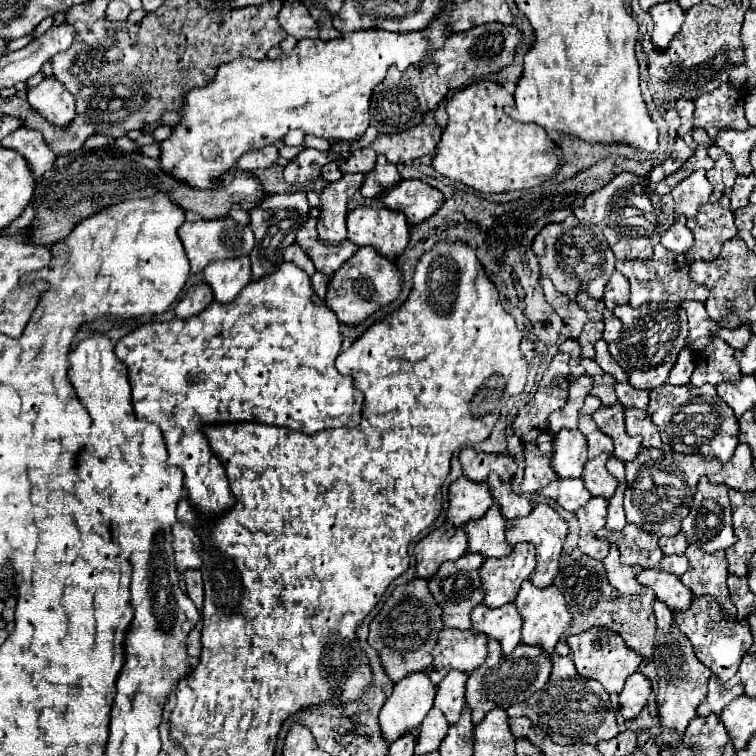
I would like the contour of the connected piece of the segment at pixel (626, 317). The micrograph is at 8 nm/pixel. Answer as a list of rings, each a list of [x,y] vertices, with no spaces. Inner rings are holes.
[[[646,302],[640,308],[618,306],[614,314],[624,322],[624,330],[622,338],[610,344],[610,354],[628,372],[630,384],[638,390],[652,390],[654,386],[664,384],[678,358],[678,352],[684,348],[684,340],[688,334],[686,318],[680,316],[680,306],[670,302]],[[660,336],[668,336],[668,340],[662,344]]]

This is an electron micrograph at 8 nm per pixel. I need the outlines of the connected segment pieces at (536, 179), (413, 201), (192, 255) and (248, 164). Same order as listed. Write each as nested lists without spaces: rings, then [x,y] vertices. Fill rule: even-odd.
[[[478,80],[458,90],[446,104],[448,126],[436,146],[436,156],[432,160],[434,170],[488,194],[534,188],[552,178],[560,164],[560,148],[548,138],[544,128],[514,122],[504,112],[504,106],[512,102],[512,94],[490,80]]]
[[[400,180],[394,188],[380,192],[376,200],[384,200],[384,206],[390,210],[402,210],[408,224],[416,224],[432,216],[442,206],[444,196],[420,180]]]
[[[232,218],[222,220],[200,220],[200,222],[184,222],[178,228],[178,236],[184,244],[184,250],[190,260],[190,270],[200,272],[212,260],[236,258],[242,254],[250,254],[254,246],[254,234],[250,226],[240,226],[240,248],[238,240],[230,238],[230,228],[238,228]],[[230,242],[230,250],[228,250]]]
[[[264,146],[260,150],[254,150],[254,152],[248,152],[240,158],[238,162],[238,168],[240,170],[246,170],[246,172],[254,172],[254,170],[264,170],[264,168],[270,168],[278,162],[278,148],[276,146]]]

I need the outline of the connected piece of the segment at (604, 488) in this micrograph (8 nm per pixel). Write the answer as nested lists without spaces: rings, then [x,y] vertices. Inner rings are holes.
[[[600,454],[598,458],[588,460],[584,466],[582,480],[584,480],[586,490],[592,496],[604,496],[606,500],[610,500],[616,490],[616,480],[608,474],[606,460],[608,460],[608,454]]]

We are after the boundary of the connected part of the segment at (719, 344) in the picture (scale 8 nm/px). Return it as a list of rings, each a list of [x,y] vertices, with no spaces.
[[[714,338],[712,344],[698,354],[696,368],[692,372],[690,384],[692,386],[702,386],[702,384],[712,384],[718,386],[720,382],[740,382],[740,366],[734,358],[734,350],[720,338]]]

